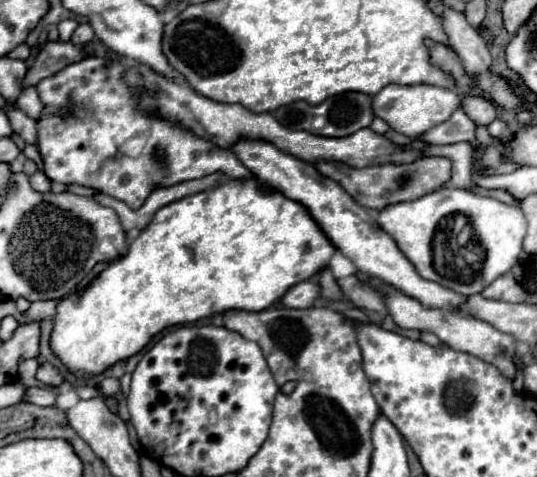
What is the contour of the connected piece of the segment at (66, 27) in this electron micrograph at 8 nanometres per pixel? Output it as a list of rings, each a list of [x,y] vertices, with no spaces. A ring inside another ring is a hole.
[[[65,19],[65,21],[61,21],[61,23],[57,25],[59,35],[61,35],[61,41],[69,41],[69,37],[73,35],[73,31],[75,31],[77,25],[79,25],[79,23],[77,23],[75,19]]]

